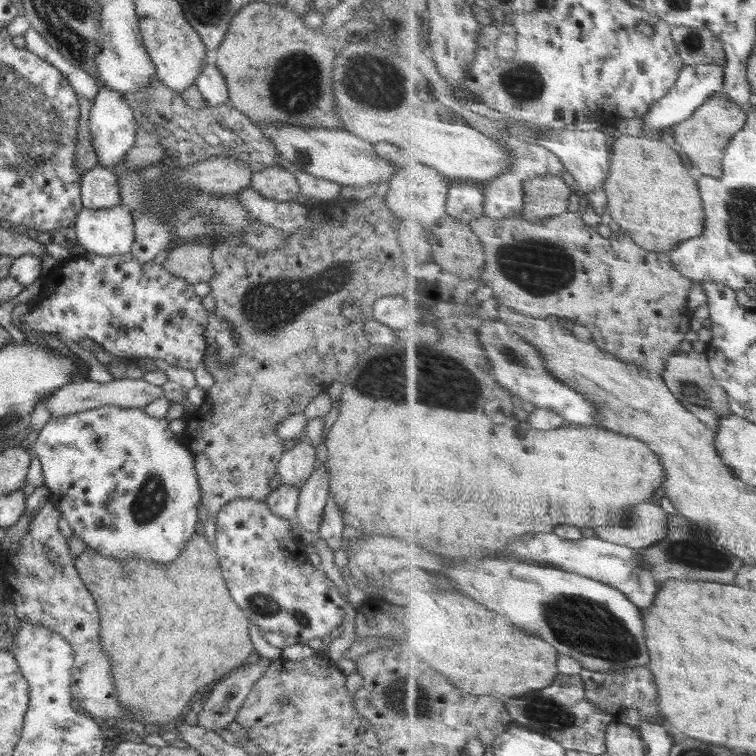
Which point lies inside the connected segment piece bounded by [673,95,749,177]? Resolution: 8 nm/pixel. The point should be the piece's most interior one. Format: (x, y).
(705, 138)

